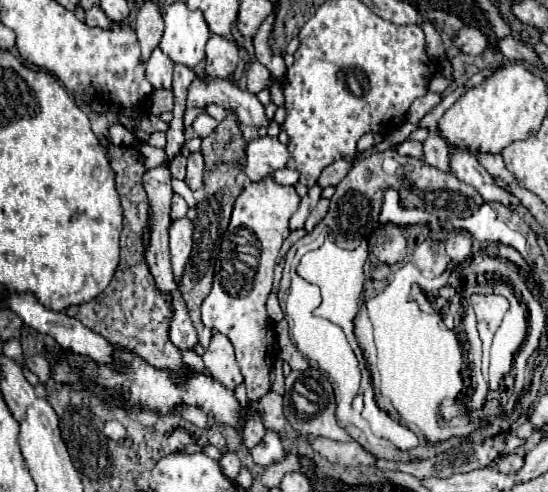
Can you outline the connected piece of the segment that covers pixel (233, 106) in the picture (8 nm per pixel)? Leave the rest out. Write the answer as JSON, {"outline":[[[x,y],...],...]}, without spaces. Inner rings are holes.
{"outline":[[[196,76],[192,86],[188,88],[188,108],[206,104],[224,106],[226,110],[238,116],[240,124],[248,124],[254,128],[268,126],[268,120],[264,116],[264,106],[258,102],[258,98],[248,90],[240,90],[230,80],[204,82],[202,78]]]}

